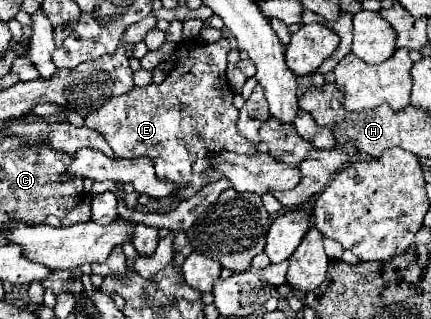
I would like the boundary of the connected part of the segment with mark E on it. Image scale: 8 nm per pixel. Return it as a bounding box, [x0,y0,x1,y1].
[85,38,259,200]

